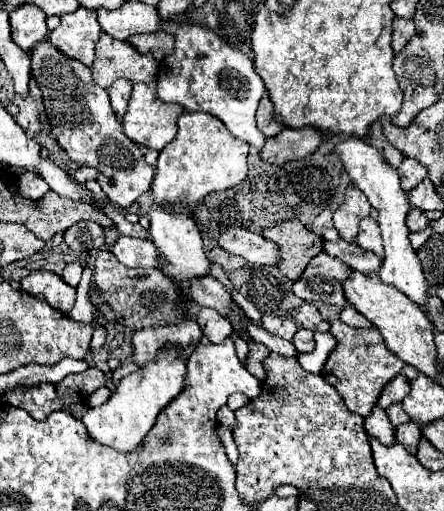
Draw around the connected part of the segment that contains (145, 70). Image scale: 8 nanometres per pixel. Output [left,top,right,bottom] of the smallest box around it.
[90,33,158,89]

